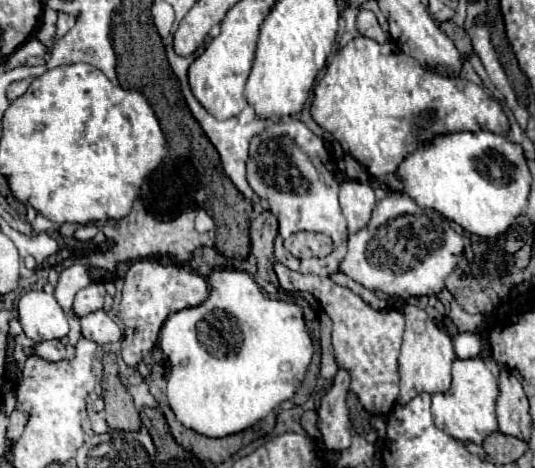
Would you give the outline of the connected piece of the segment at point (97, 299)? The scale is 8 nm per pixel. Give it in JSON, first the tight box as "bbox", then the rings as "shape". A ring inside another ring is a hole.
{"bbox":[72,283,106,317],"shape":[[[90,283],[88,287],[84,287],[84,289],[80,289],[76,293],[76,299],[74,299],[74,305],[72,305],[74,313],[78,317],[84,317],[84,315],[88,315],[92,311],[102,309],[104,295],[106,295],[106,291],[104,291],[102,283]]]}

